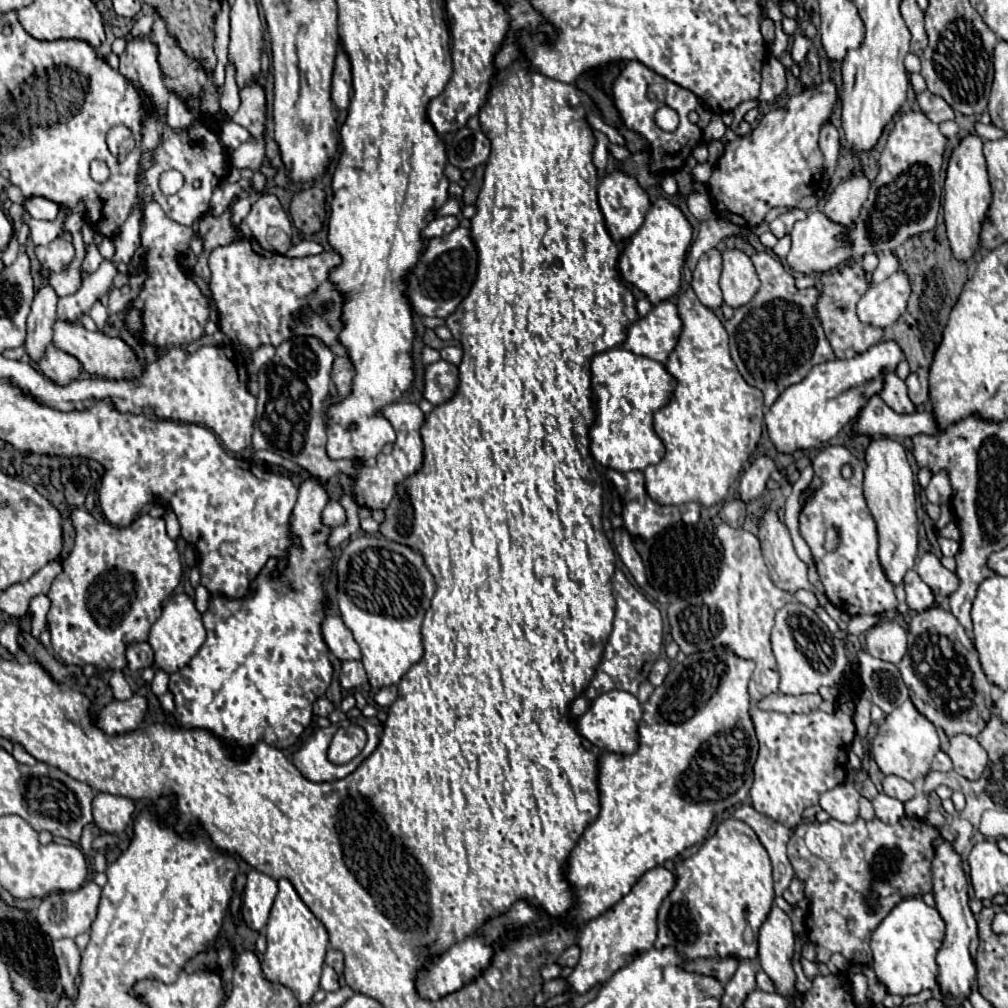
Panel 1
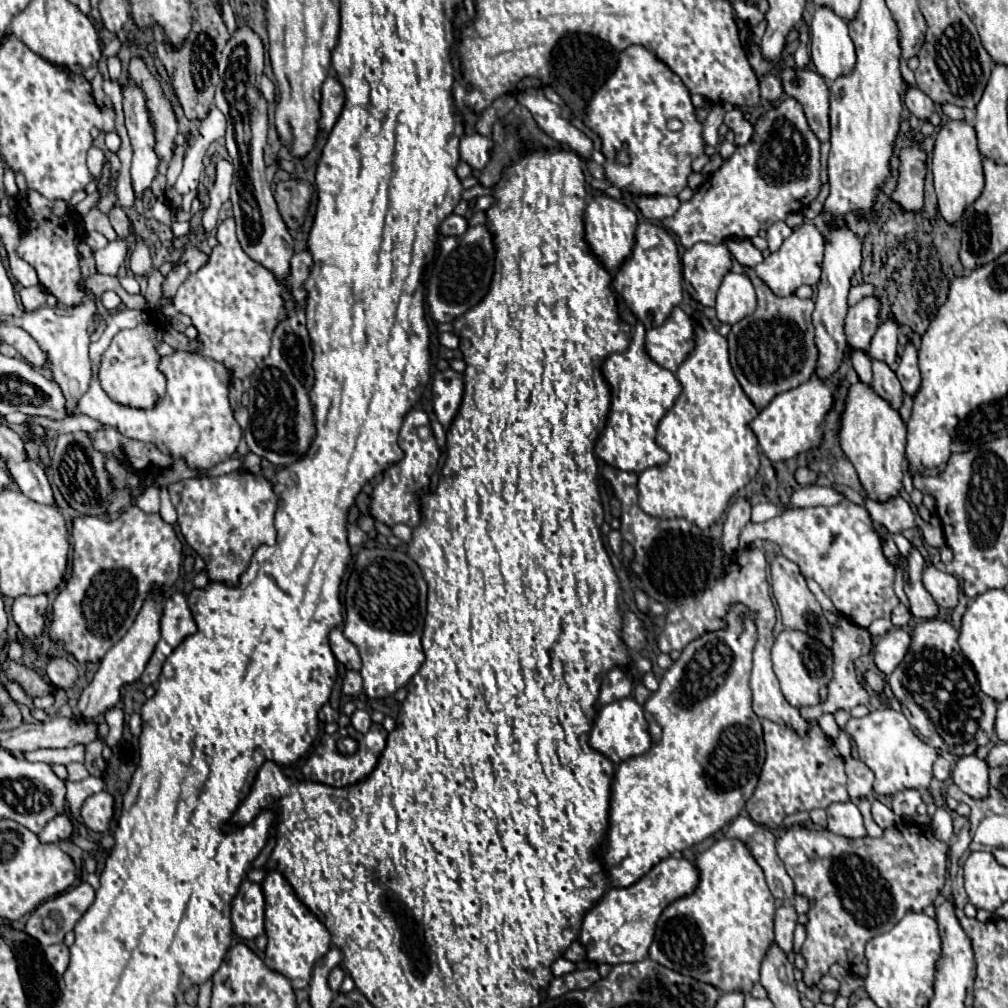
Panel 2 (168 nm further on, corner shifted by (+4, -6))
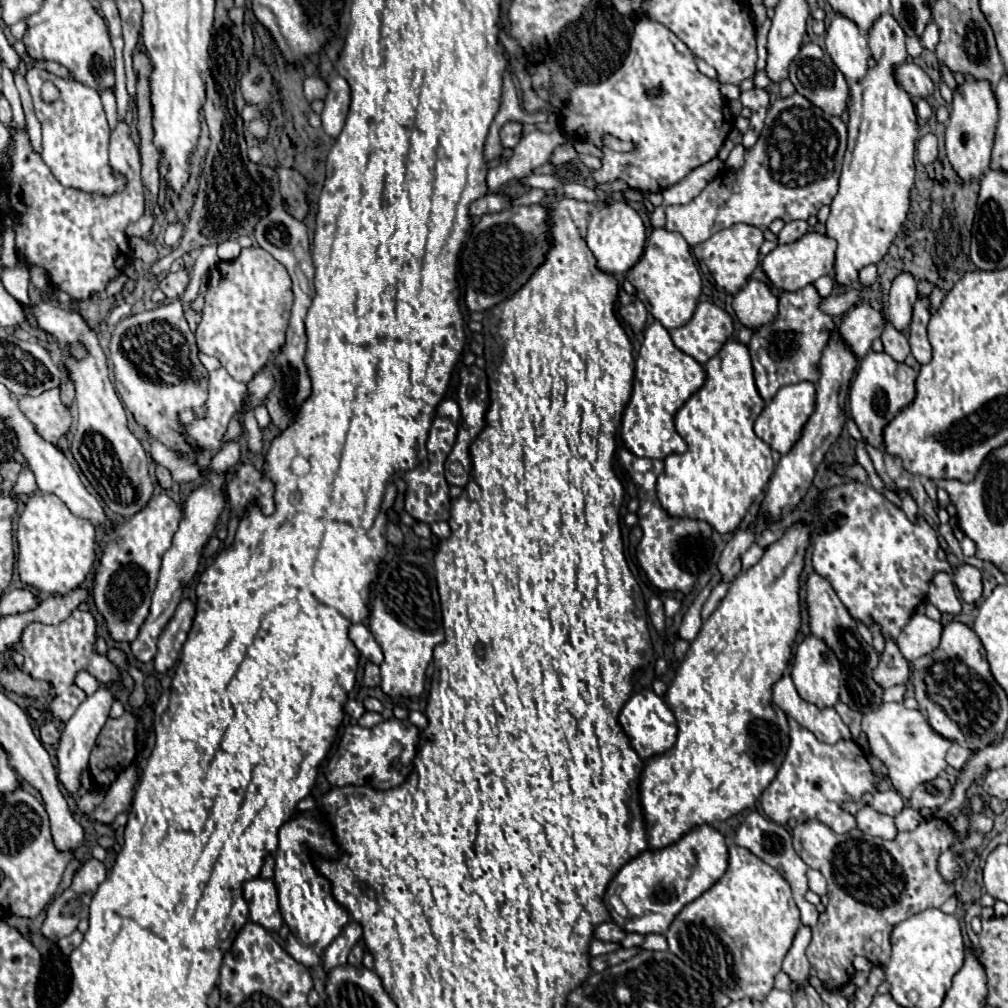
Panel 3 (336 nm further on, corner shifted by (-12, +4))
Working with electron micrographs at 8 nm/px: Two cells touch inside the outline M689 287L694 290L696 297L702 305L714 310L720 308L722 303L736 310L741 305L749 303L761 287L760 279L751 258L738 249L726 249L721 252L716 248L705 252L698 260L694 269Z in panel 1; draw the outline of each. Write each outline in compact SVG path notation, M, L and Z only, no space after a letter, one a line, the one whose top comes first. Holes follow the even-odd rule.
M716 248L705 252L698 260L689 285L702 305L714 310L723 303L720 277L723 269L722 252Z
M727 248L722 252L722 258L723 269L719 284L723 303L736 310L755 297L761 282L751 258L743 251Z

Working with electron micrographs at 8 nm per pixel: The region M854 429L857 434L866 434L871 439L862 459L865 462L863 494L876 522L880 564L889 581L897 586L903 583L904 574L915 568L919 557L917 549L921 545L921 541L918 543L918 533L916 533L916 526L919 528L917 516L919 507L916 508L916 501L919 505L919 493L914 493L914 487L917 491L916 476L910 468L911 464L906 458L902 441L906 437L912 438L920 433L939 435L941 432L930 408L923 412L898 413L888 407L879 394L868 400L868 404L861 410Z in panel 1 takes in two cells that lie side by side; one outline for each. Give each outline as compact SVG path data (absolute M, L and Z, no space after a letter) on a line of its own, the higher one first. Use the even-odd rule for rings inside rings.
M879 394L868 400L854 429L857 434L866 434L870 438L886 436L901 441L920 433L925 435L941 433L930 408L923 412L898 413L888 407Z
M871 437L870 443L865 448L863 462L863 494L876 522L879 541L878 556L880 564L884 568L889 581L897 586L903 583L904 574L915 568L919 553L918 533L919 528L918 511L916 501L919 505L919 493L917 491L916 476L910 468L911 464L906 458L906 450L901 440L890 437Z

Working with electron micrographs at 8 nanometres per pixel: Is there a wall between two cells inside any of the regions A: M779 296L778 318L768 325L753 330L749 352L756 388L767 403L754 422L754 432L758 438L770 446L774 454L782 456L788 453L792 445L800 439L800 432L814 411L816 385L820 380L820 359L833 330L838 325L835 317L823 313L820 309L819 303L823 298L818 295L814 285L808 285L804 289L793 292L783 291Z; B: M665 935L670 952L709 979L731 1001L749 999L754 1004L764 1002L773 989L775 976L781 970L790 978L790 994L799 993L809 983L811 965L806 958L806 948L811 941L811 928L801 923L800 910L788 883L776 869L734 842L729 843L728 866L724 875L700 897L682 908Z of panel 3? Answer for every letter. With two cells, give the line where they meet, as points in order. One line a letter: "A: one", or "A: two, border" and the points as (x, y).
A: two, border (815, 385), (807, 380), (785, 384), (767, 403)
B: two, border (802, 924), (795, 932), (785, 957), (781, 962), (781, 969)

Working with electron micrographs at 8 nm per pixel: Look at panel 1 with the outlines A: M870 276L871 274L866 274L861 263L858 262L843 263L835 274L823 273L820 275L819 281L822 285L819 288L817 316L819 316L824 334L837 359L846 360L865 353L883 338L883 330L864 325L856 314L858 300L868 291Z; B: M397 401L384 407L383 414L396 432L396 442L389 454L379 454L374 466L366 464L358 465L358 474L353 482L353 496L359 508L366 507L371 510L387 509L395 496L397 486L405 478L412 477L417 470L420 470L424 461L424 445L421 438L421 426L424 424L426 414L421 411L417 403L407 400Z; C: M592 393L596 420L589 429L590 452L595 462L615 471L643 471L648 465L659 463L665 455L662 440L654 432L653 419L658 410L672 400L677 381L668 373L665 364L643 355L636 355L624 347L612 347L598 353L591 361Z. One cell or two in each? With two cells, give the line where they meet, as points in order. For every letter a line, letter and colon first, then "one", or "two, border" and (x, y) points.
A: one
B: one
C: one

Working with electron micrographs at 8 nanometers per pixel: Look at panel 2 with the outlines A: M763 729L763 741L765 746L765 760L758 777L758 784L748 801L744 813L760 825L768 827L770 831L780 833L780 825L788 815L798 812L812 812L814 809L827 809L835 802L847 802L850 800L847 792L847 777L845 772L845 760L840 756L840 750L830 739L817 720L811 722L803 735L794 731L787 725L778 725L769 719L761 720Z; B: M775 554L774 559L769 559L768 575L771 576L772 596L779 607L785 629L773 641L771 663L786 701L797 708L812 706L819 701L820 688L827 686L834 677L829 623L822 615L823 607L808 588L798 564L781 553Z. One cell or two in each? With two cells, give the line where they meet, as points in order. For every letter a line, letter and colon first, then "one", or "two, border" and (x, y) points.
A: one
B: two, border (785, 628), (791, 627), (806, 631), (819, 638), (830, 648)

